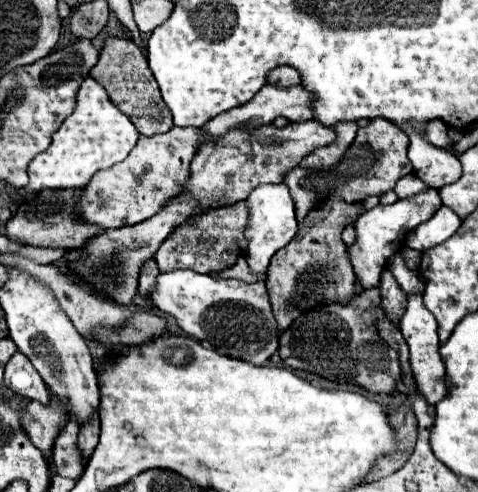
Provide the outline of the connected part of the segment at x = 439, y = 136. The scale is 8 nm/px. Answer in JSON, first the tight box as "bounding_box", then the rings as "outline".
{"bounding_box":[426,119,452,151],"outline":[[[442,119],[430,121],[430,125],[428,125],[428,129],[426,129],[426,137],[428,137],[428,141],[430,141],[432,145],[438,145],[438,147],[442,147],[442,149],[446,149],[446,151],[452,149],[452,141],[450,141],[448,135],[446,135],[446,123],[444,123]]]}

